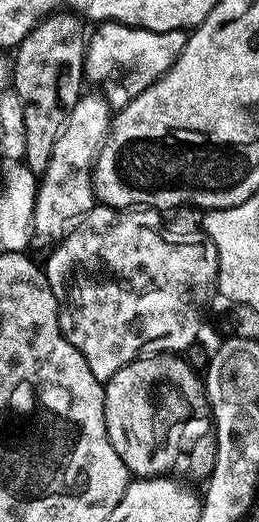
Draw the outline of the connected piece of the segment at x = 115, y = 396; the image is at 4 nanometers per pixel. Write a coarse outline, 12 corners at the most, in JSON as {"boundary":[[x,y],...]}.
{"boundary":[[138,357],[105,386],[111,447],[134,478],[216,435],[198,370]]}

